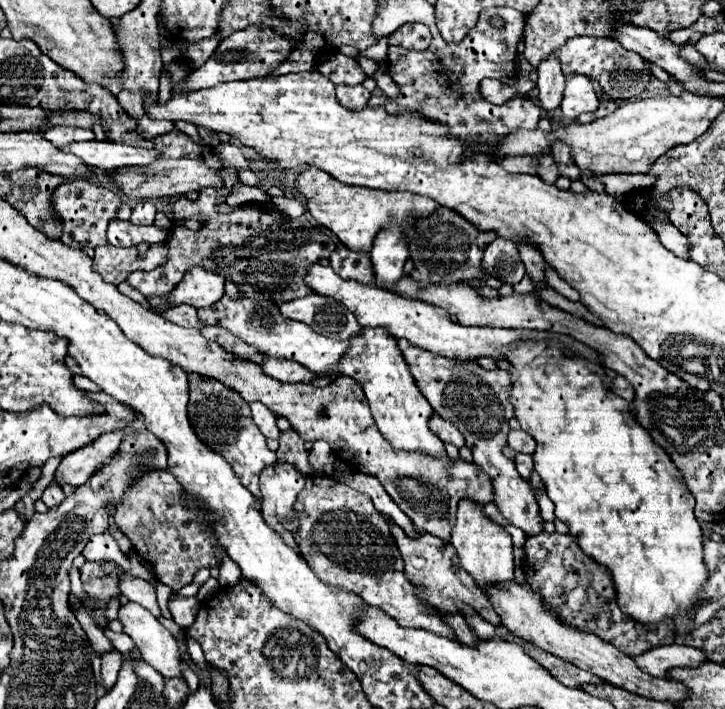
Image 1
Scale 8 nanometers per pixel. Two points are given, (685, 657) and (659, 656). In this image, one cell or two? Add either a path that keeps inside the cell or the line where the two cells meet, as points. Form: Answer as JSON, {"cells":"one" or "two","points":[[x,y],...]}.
{"cells":"one","points":[[672,655]]}

